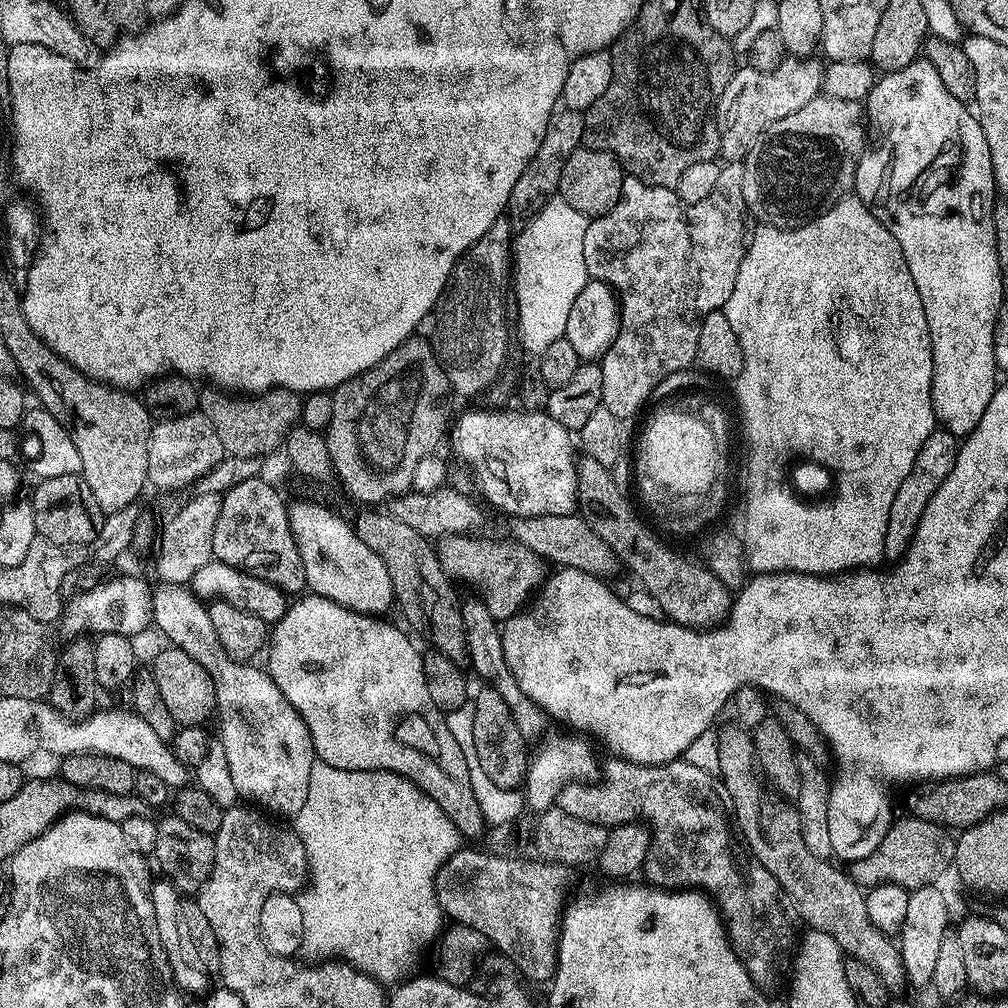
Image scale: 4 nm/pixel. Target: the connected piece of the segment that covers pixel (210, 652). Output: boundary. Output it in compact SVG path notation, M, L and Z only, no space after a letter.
M161 583L159 587L153 589L152 592L152 613L153 613L153 623L166 633L170 643L173 647L178 647L185 650L186 654L190 655L190 658L194 658L196 662L204 670L206 670L215 684L216 692L216 718L217 721L220 720L220 736L218 736L219 743L223 746L223 752L226 754L227 765L230 766L230 778L233 779L234 788L237 795L241 799L248 799L249 803L264 809L267 813L280 814L282 816L288 816L288 818L294 818L298 811L302 810L303 803L306 802L307 791L309 790L310 784L310 767L313 766L313 762L316 759L315 752L313 750L313 742L310 738L309 728L306 726L304 719L301 718L299 712L290 704L289 700L282 690L278 689L277 684L274 682L273 678L263 667L256 667L255 664L250 662L241 662L239 660L231 660L229 655L226 654L226 650L223 650L222 644L218 642L218 634L215 633L214 625L211 624L211 619L208 614L207 607L203 604L203 601L199 597L193 595L191 589L185 585L180 584L166 584Z

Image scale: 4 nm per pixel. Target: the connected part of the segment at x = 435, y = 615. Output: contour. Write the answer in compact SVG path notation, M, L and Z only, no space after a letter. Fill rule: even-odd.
M364 510L364 513L354 520L354 527L358 538L362 538L362 542L366 542L366 546L370 546L370 550L374 550L374 554L382 558L386 574L390 574L392 590L398 604L404 608L410 607L411 604L424 604L425 610L428 611L428 636L432 639L431 647L450 658L450 662L467 669L468 647L460 609L462 600L461 597L456 597L457 585L442 570L433 541L418 534L414 526L406 526L406 522L402 522L388 510Z

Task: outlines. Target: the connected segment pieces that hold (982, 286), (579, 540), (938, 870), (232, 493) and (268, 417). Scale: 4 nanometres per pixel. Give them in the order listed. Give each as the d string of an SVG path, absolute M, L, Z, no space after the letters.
M918 58L902 70L881 75L873 83L872 90L866 97L866 136L870 143L867 145L864 157L858 162L854 192L871 210L874 218L878 218L878 222L882 222L882 226L886 226L886 230L894 234L894 242L902 246L906 266L910 266L910 278L914 278L914 286L918 286L918 294L922 294L922 310L926 310L926 322L930 330L932 405L936 422L943 431L963 438L976 429L978 422L982 422L982 414L986 414L986 406L990 406L990 398L996 392L998 369L994 362L994 326L1006 304L1006 297L1002 294L1002 278L996 253L996 231L992 221L992 210L998 203L998 189L990 162L990 146L986 146L986 134L982 134L982 126L976 119L973 109L958 98L954 98L950 90L946 90L946 86L942 84L942 78L938 76L938 70L927 58Z
M580 515L571 516L520 516L513 519L511 535L516 543L522 544L534 550L541 560L551 562L553 560L556 566L560 568L573 568L589 572L592 576L608 578L615 568L618 568L616 555L610 550L594 530L584 521Z
M897 819L882 838L882 842L866 858L858 858L847 865L846 871L862 889L883 884L902 886L909 890L926 888L937 883L944 871L953 867L956 842L949 829L929 820Z
M252 476L249 480L240 480L222 496L222 510L218 510L218 522L214 526L214 542L212 555L226 566L234 566L238 571L250 574L254 578L262 578L274 586L278 586L285 594L300 594L305 591L304 567L298 554L298 546L292 537L288 521L289 505L284 504L280 492L268 480L259 480Z
M273 388L271 392L259 394L229 394L224 390L201 391L199 411L204 413L210 426L214 426L214 434L218 434L218 442L222 442L225 453L229 457L237 456L240 460L252 460L255 456L268 456L275 448L285 447L285 440L292 428L300 424L300 406L302 396L289 388Z

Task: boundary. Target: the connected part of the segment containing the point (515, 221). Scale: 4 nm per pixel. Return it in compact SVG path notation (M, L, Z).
M563 102L557 104L546 122L546 134L542 134L542 146L538 146L538 154L530 158L526 170L522 170L522 178L518 178L518 182L514 182L514 190L510 190L506 215L511 220L513 229L525 228L539 214L542 206L546 206L546 202L559 193L562 170L570 154L574 154L574 150L581 147L583 139L583 115L570 110Z

